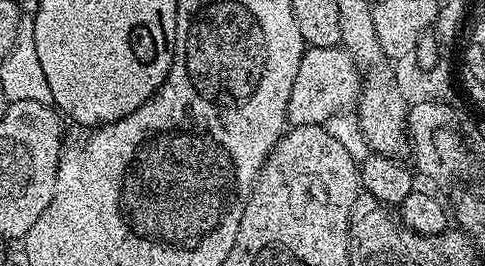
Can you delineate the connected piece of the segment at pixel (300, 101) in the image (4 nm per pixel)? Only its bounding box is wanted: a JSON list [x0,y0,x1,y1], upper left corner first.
[288,47,364,127]

